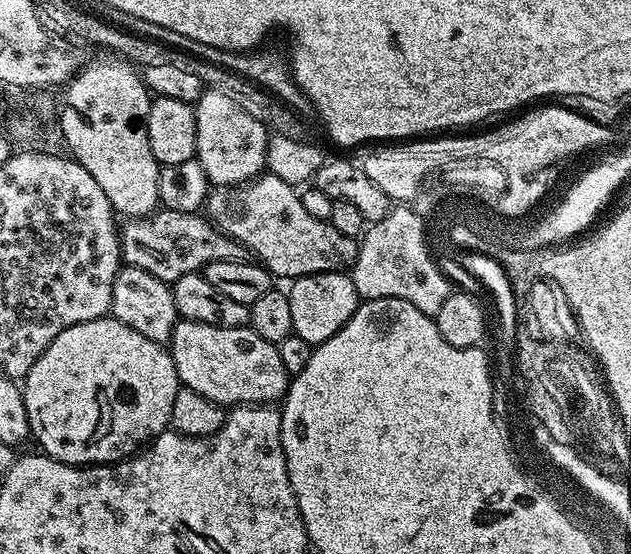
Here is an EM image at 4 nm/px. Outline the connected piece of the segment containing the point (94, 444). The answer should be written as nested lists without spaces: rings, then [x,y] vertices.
[[[108,316],[89,320],[85,324],[73,324],[73,328],[65,328],[65,332],[56,336],[41,352],[41,356],[35,361],[27,377],[22,379],[21,389],[25,400],[25,412],[29,416],[31,438],[39,441],[38,449],[49,457],[56,458],[58,462],[67,462],[70,466],[89,466],[122,462],[124,458],[132,457],[140,447],[150,443],[158,434],[168,429],[173,412],[173,396],[177,396],[180,385],[177,368],[171,359],[171,351],[164,343],[149,340],[149,336],[141,336],[141,332],[129,328],[129,324],[121,324],[115,318]]]

